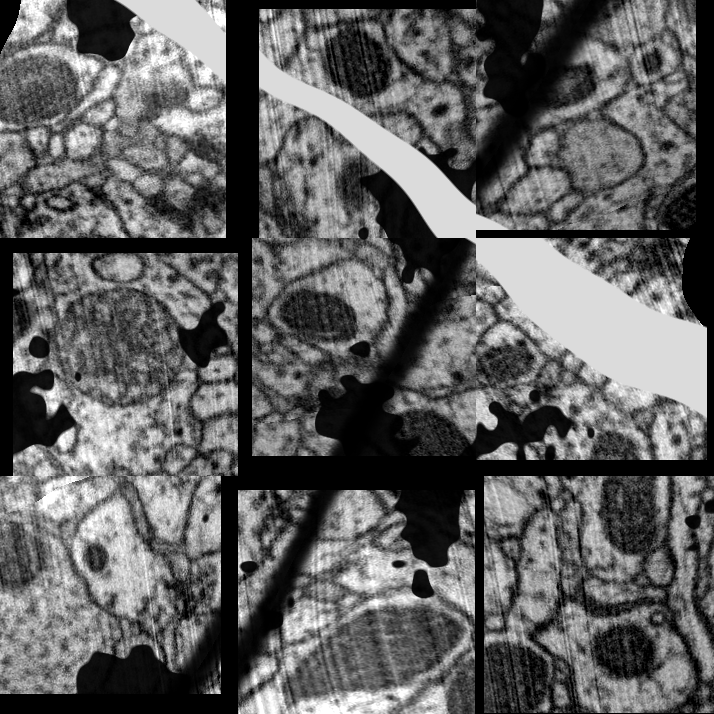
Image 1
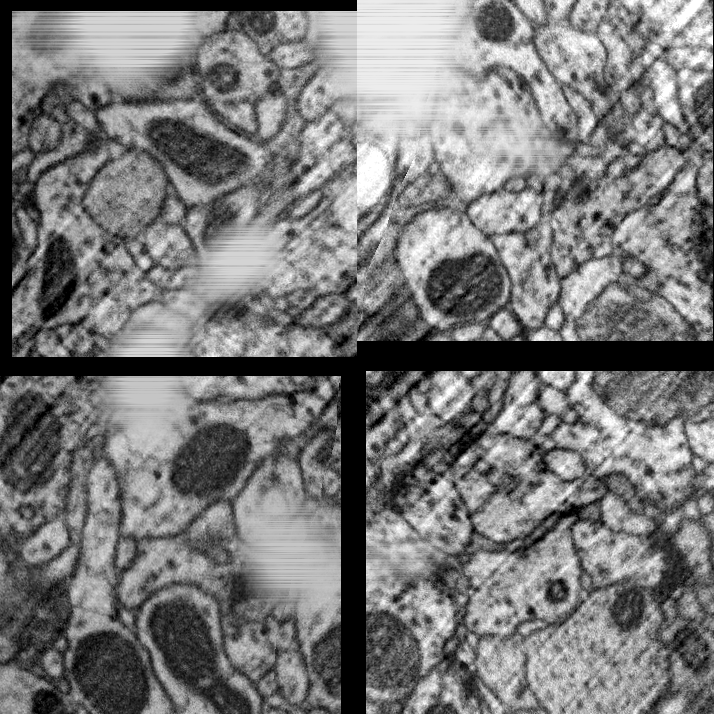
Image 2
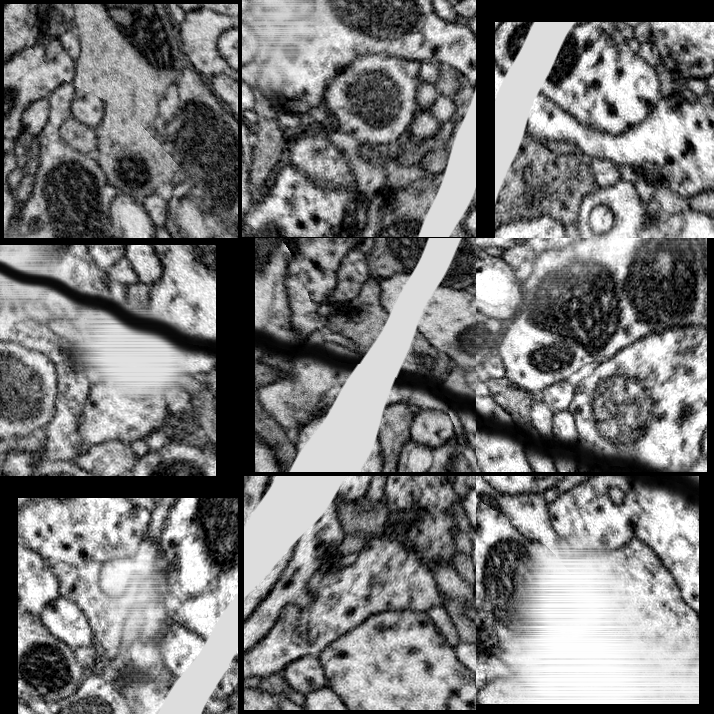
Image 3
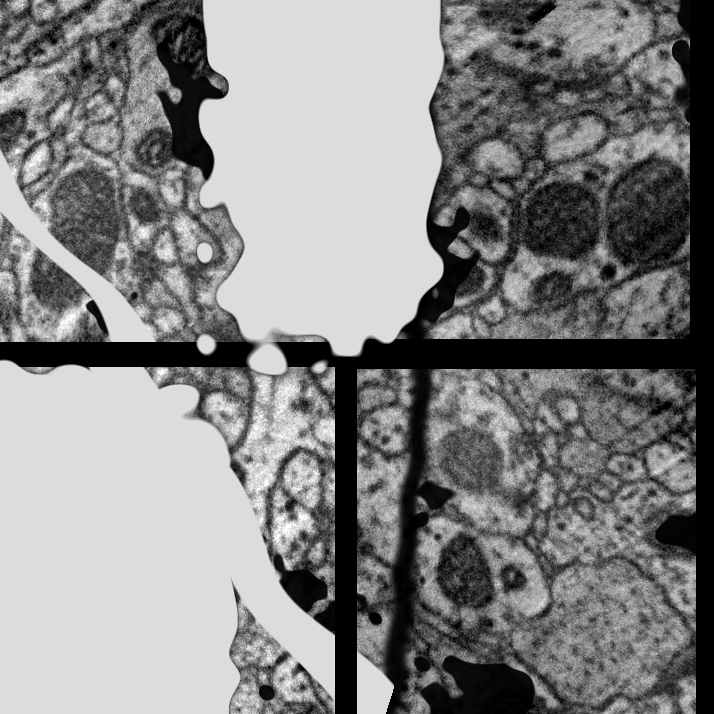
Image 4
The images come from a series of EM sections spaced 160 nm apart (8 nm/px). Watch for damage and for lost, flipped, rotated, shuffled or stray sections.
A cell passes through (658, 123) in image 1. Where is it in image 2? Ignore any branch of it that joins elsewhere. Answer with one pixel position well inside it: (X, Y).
(81, 277)

